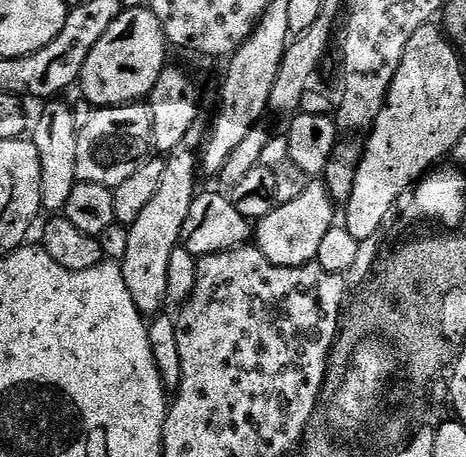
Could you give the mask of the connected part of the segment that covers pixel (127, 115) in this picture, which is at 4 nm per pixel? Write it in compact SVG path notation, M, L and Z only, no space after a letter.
M144 104L102 106L93 109L86 128L78 132L76 177L81 182L114 188L134 176L153 153L152 113Z

